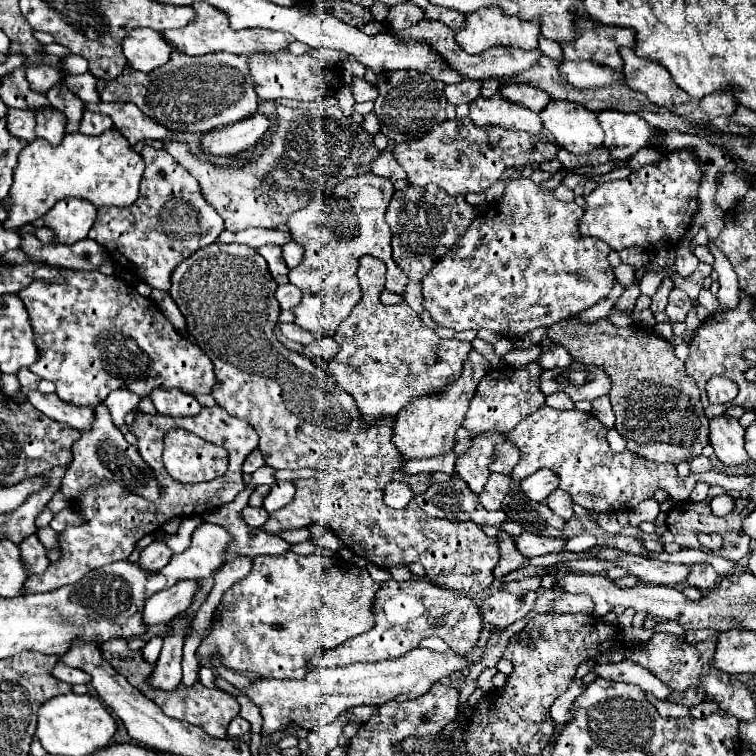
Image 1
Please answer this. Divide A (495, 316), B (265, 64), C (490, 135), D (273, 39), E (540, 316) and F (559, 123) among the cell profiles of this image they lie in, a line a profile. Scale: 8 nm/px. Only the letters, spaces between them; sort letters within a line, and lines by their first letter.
A E
B
C
D
F

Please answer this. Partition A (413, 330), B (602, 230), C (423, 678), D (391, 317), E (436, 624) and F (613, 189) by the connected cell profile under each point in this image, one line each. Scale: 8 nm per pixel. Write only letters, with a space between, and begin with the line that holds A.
A D
B F
C
E

